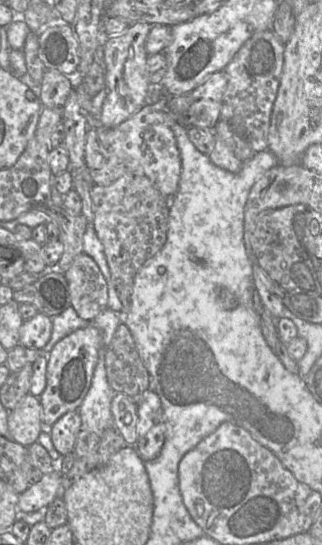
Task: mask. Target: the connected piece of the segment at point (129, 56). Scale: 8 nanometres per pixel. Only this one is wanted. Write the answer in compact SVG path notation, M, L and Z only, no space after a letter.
M134 23L122 34L109 36L105 44L105 88L108 95L103 102L99 119L103 127L114 128L122 124L146 104L150 81L147 71L149 55L145 43L151 28L152 25L148 23Z

